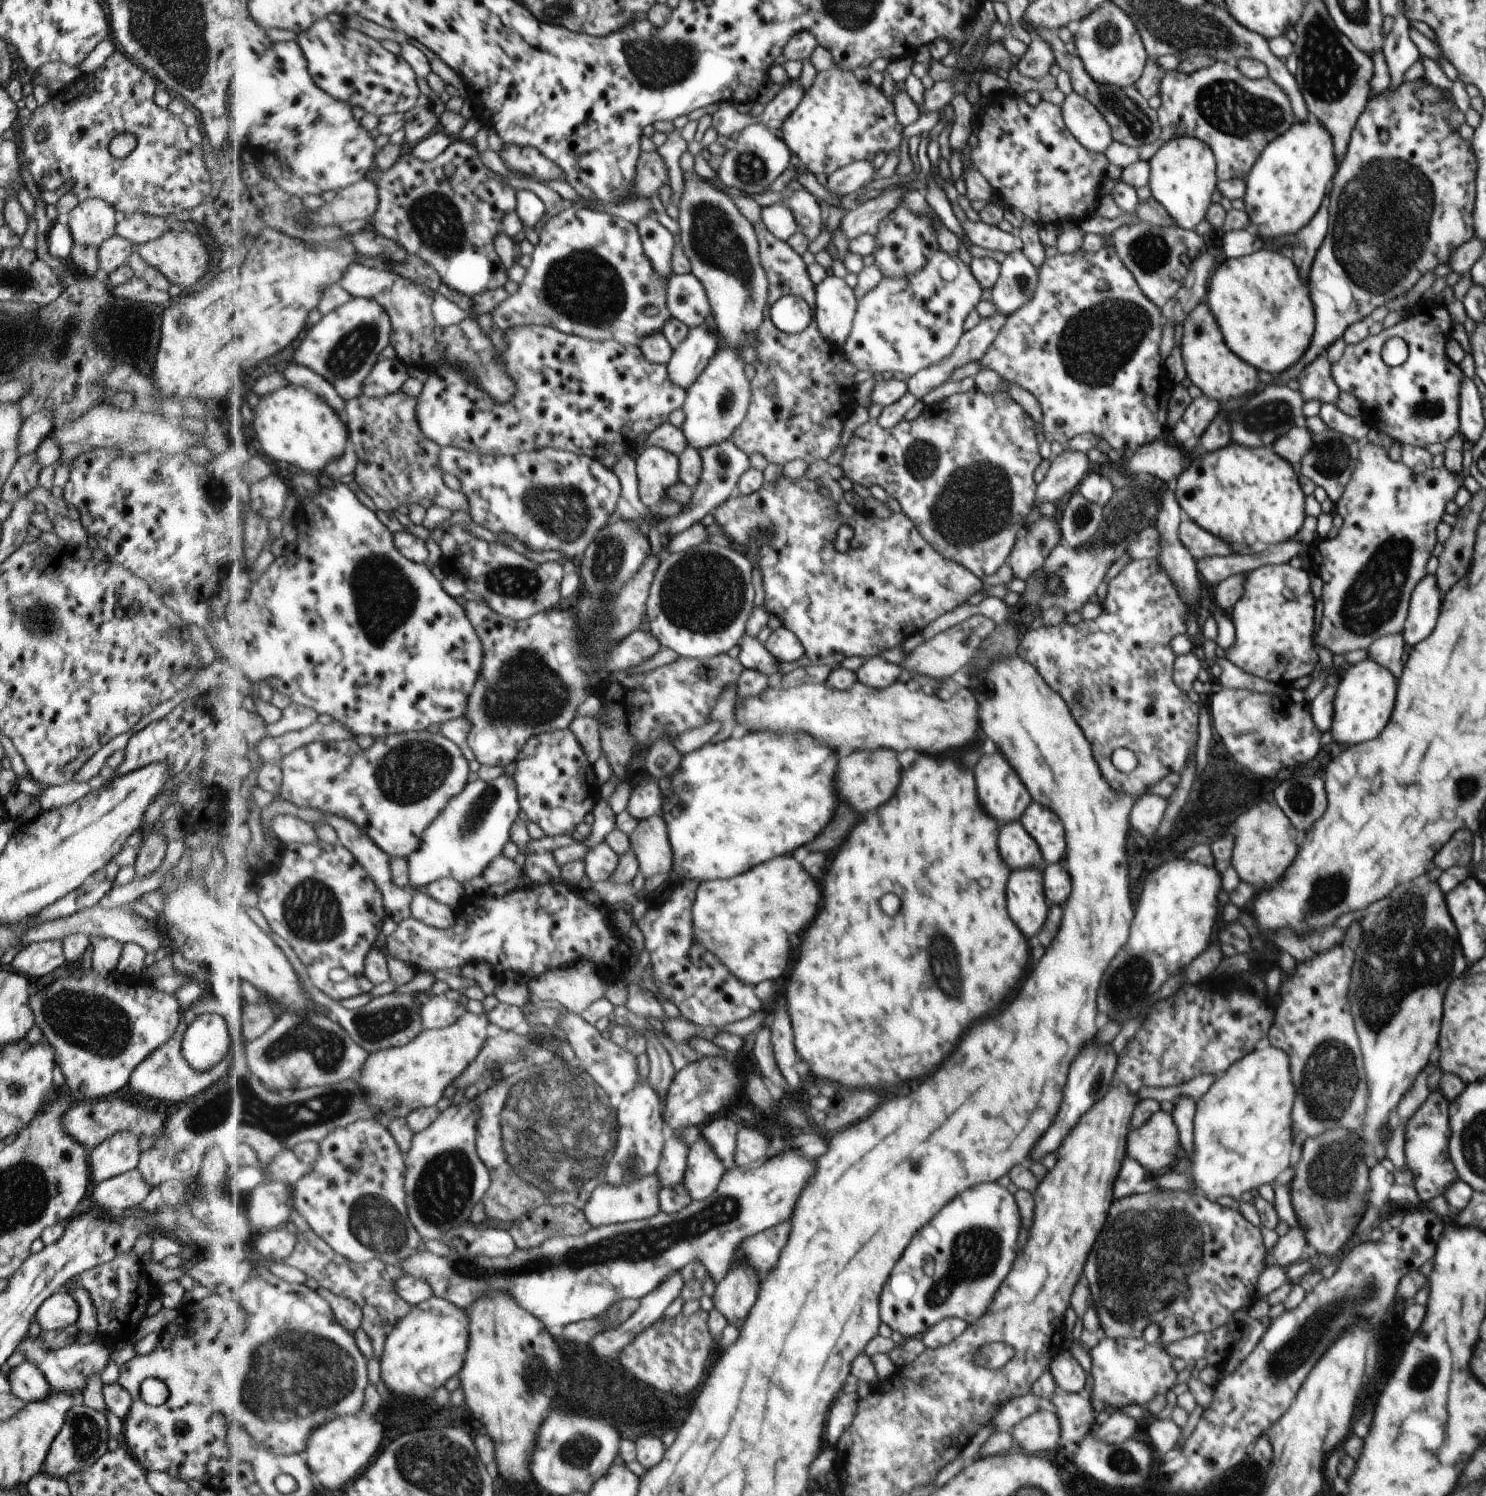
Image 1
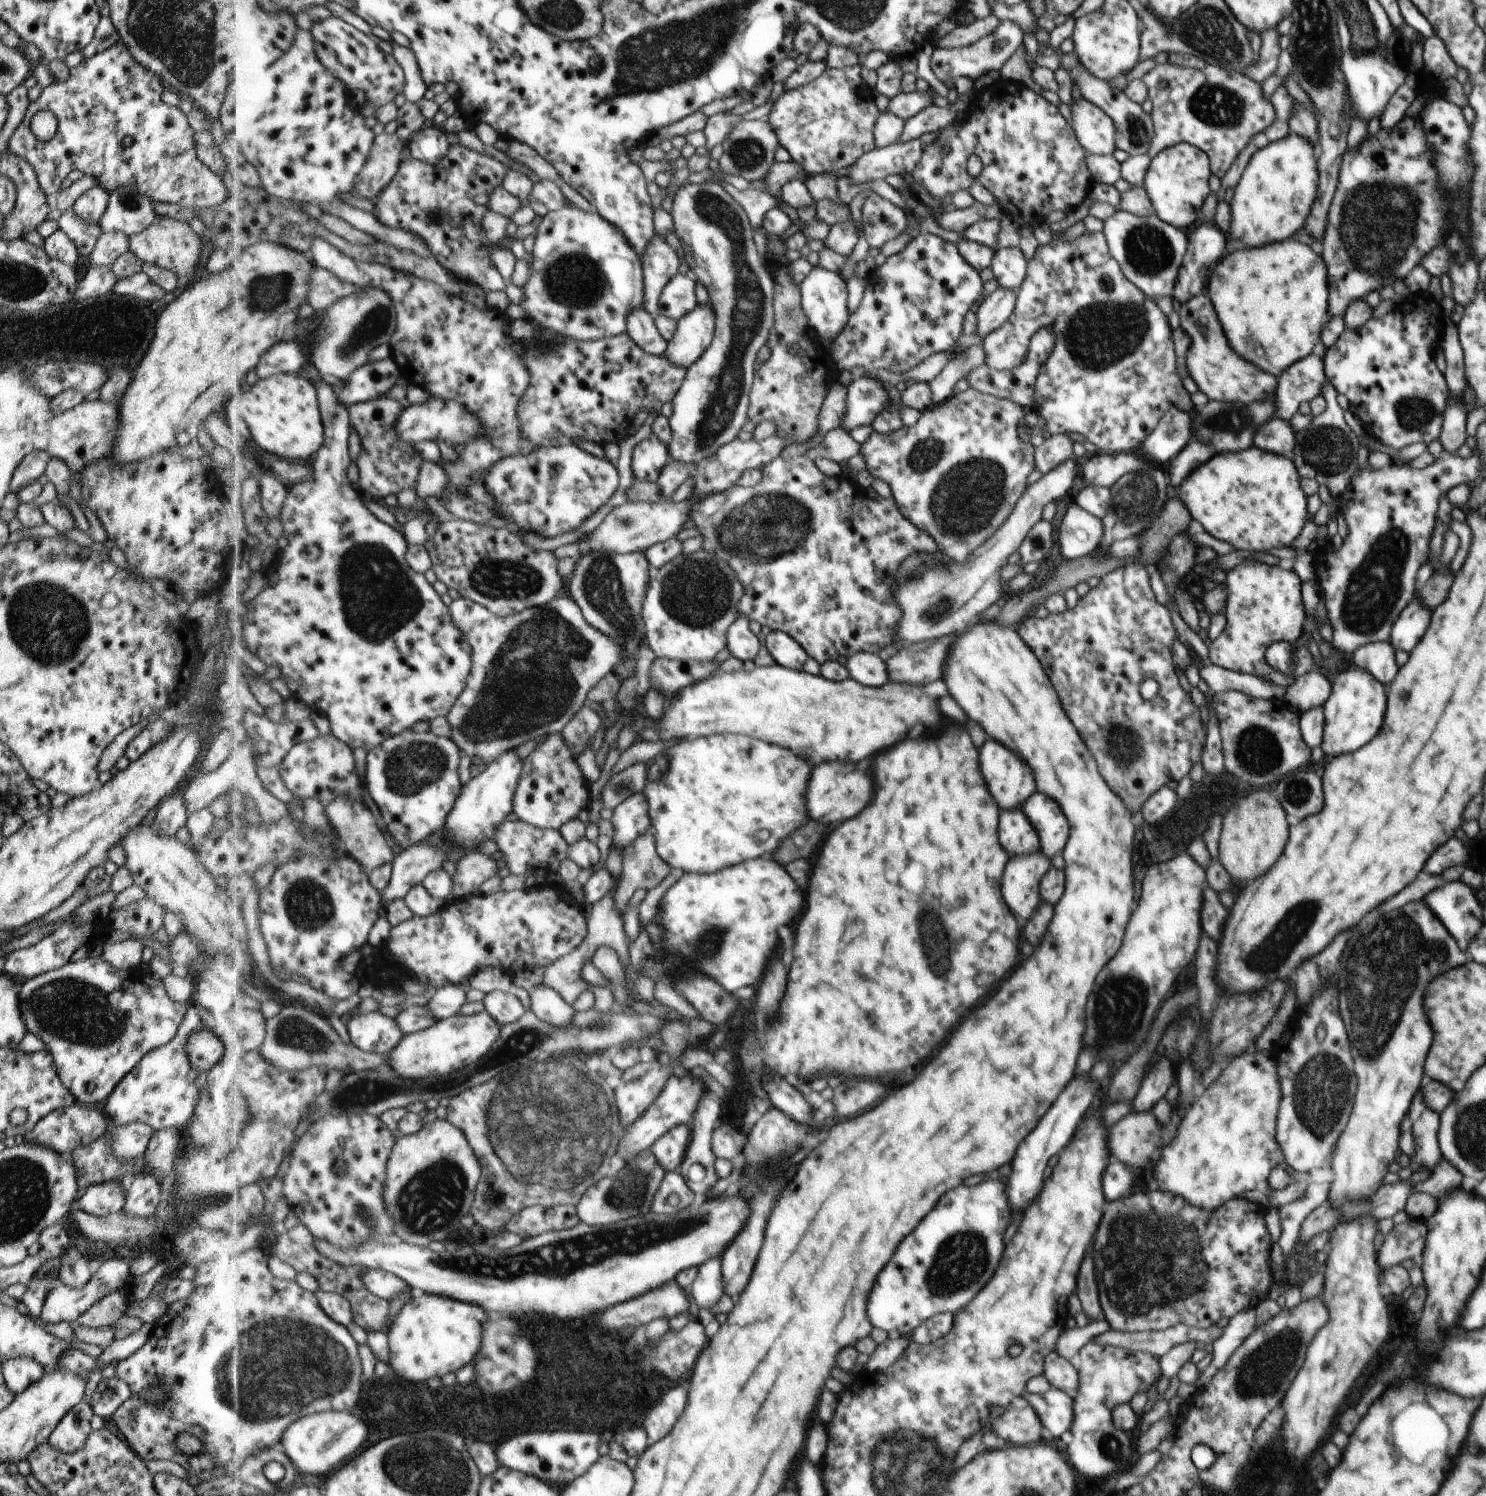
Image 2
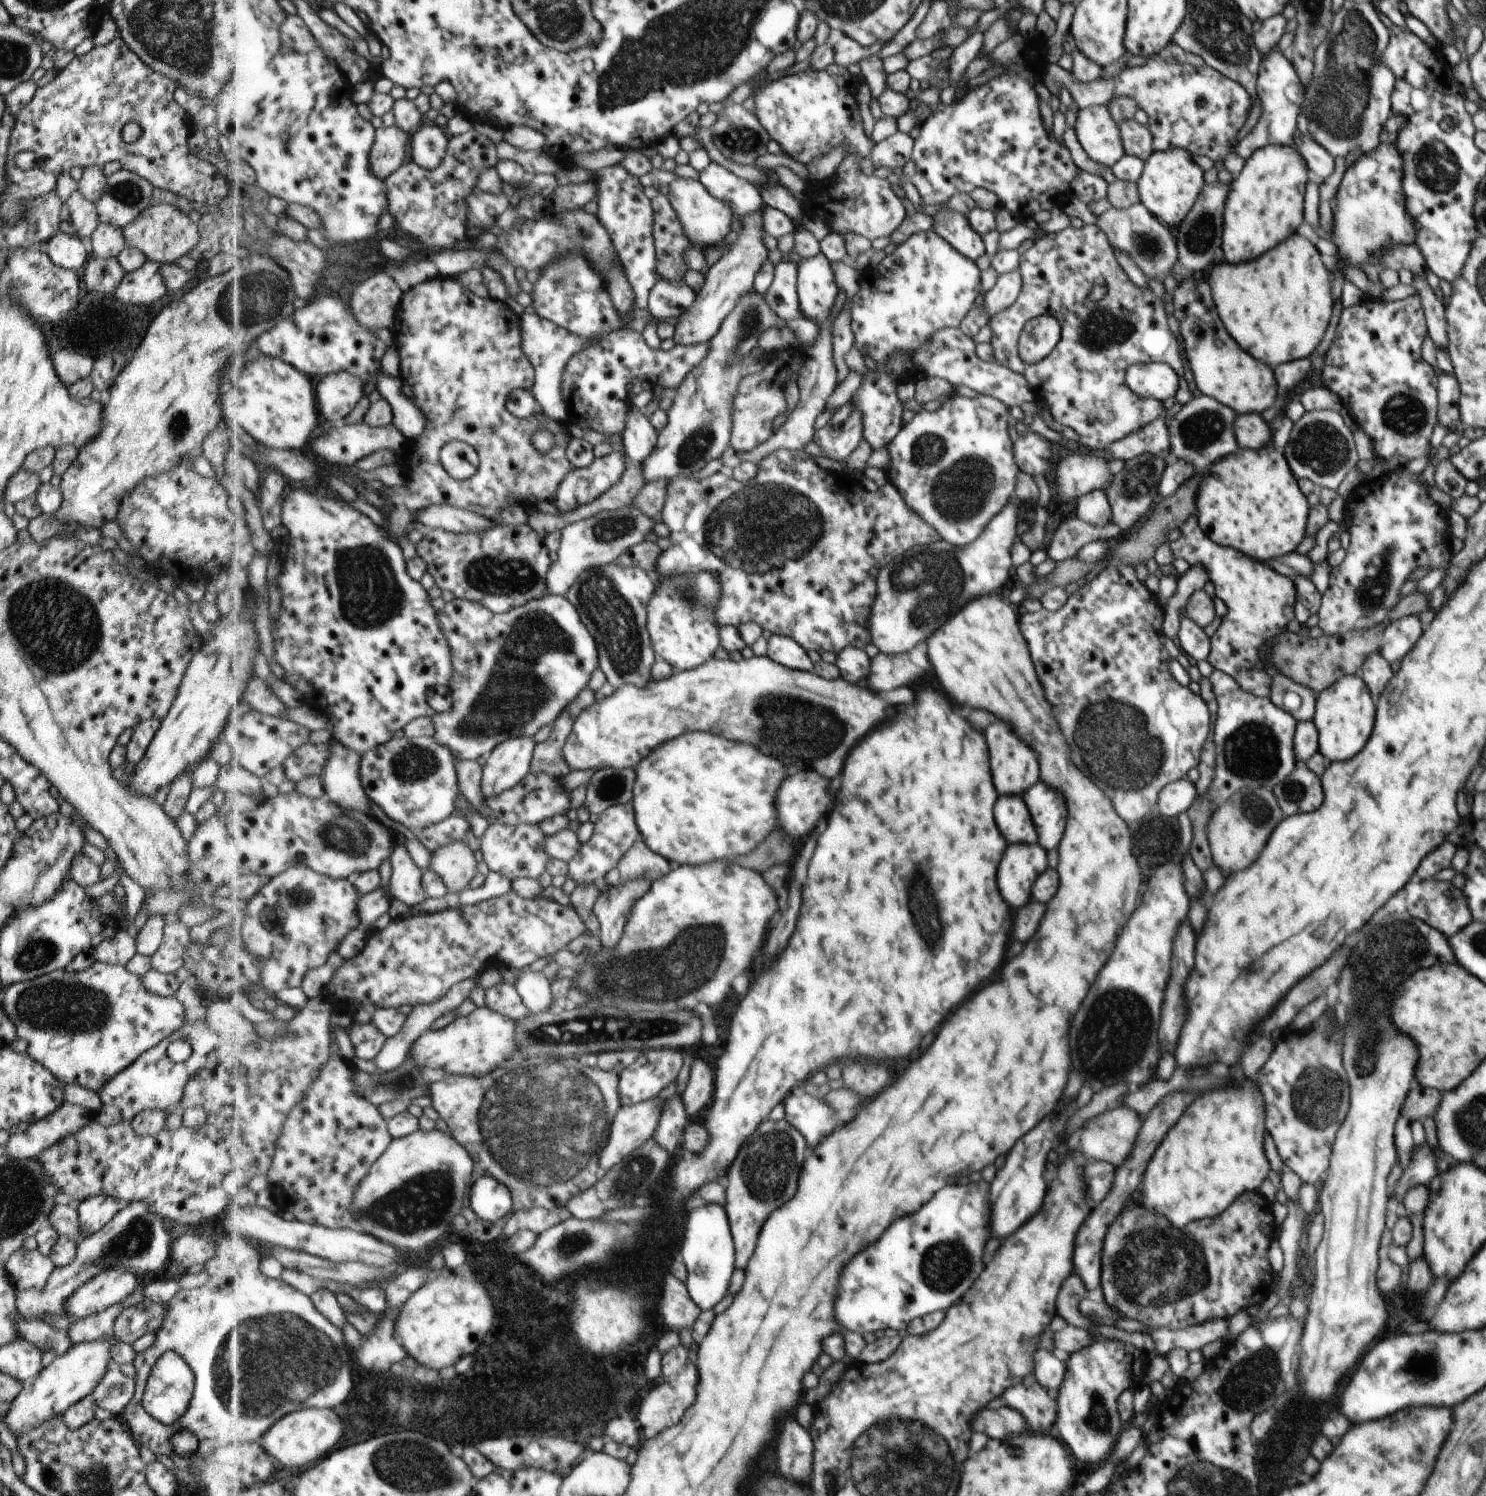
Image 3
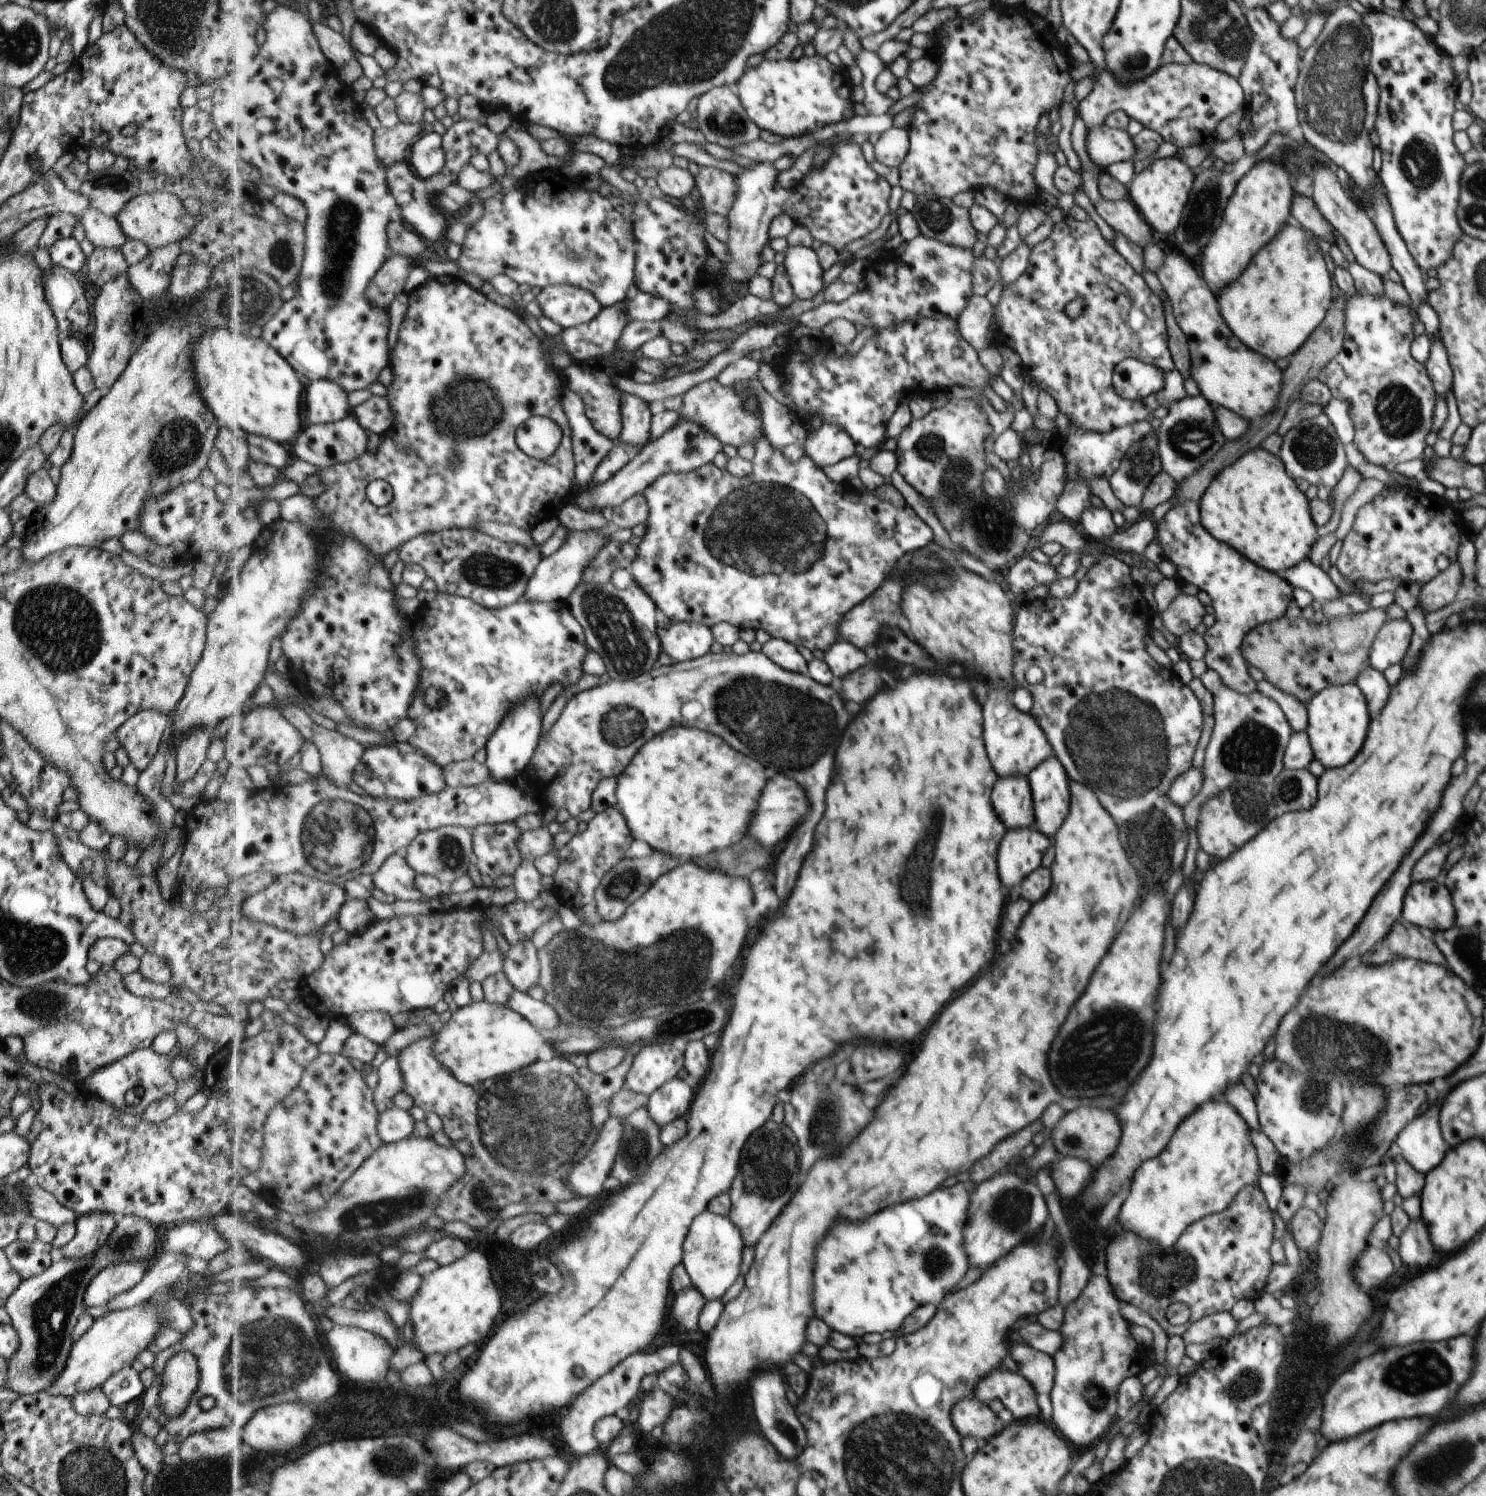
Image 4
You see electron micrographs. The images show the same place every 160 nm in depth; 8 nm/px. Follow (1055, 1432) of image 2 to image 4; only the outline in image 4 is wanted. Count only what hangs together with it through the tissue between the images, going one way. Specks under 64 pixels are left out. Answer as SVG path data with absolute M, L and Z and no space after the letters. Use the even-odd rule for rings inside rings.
M995 1372L987 1376L975 1388L975 1398L979 1400L999 1400L1015 1419L1039 1419L1036 1392L1020 1374Z

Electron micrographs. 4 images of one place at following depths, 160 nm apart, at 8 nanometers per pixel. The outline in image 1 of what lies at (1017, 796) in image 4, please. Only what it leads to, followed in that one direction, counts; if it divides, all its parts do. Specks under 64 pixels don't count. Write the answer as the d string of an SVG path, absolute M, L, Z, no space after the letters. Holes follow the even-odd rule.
M1019 821L999 826L999 854L1007 858L1011 870L1045 866L1036 842L1025 832Z

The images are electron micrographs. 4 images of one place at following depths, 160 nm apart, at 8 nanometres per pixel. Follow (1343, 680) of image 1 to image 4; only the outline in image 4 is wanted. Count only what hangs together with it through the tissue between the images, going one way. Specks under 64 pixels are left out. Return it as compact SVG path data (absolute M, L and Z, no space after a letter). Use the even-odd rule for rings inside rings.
M1353 683L1328 686L1306 705L1307 726L1305 734L1314 756L1325 769L1339 768L1353 760L1365 744L1370 714L1367 710L1365 695Z

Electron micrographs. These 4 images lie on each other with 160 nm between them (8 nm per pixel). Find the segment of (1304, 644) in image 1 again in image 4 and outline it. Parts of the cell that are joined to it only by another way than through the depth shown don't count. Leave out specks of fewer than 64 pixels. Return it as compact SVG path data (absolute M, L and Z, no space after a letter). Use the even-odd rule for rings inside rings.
M1191 501L1173 504L1163 519L1156 525L1156 534L1161 544L1163 558L1171 561L1177 568L1177 580L1181 584L1193 584L1198 590L1203 590L1211 599L1208 610L1214 616L1214 624L1206 628L1203 640L1206 644L1206 653L1202 658L1208 669L1213 669L1222 679L1222 684L1231 687L1231 690L1241 694L1255 692L1255 682L1247 674L1246 659L1243 658L1241 646L1247 633L1263 623L1279 619L1284 616L1285 608L1289 606L1289 584L1286 579L1279 578L1274 572L1269 572L1257 566L1250 559L1239 554L1234 547L1227 543L1217 542L1199 522L1198 505Z

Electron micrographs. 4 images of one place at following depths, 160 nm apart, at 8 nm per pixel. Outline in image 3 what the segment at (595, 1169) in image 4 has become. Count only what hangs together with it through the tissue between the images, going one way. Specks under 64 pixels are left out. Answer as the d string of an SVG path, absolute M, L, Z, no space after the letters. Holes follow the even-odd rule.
M651 1099L639 1104L622 1105L612 1126L608 1145L600 1156L603 1170L609 1172L653 1138L665 1104L665 1099Z

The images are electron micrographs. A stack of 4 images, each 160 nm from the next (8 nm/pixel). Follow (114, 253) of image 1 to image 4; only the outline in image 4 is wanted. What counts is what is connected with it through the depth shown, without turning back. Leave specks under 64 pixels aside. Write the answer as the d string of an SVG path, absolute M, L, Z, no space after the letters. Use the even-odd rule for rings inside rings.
M87 208L79 218L84 237L94 248L119 249L127 239L118 222L113 217L105 216L101 211Z

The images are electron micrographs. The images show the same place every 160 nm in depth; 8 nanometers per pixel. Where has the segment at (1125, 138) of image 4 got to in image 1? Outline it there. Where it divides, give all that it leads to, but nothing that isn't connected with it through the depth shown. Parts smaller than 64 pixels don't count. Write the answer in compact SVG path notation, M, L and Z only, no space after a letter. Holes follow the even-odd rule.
M1073 90L1064 96L1060 106L1066 129L1088 151L1105 152L1111 144L1112 136L1109 125L1097 109Z

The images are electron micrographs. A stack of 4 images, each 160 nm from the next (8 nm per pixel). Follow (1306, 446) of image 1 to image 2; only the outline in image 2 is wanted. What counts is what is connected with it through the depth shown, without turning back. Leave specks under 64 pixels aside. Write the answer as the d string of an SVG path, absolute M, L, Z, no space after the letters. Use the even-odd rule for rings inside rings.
M1271 419L1259 427L1254 446L1278 455L1289 454L1294 447L1294 432L1288 421Z

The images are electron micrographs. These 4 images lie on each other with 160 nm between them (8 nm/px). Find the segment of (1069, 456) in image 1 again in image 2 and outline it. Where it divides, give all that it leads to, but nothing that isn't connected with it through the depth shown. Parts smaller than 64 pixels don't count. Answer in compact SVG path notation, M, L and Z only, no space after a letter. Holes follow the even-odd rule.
M1067 459L1027 485L1006 521L962 563L950 560L939 550L909 556L896 575L895 602L902 610L896 640L905 640L905 644L933 641L956 636L975 625L981 614L999 598L999 568L1007 562L1007 556L1017 551L1031 528L1041 521L1045 504L1059 500L1061 494L1071 488L1075 476L1075 461Z

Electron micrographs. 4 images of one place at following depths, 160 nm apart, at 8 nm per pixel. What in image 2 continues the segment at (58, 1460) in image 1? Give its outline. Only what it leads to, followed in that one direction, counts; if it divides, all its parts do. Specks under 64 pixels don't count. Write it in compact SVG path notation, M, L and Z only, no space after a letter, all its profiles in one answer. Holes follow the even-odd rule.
M79 1401L57 1421L46 1442L59 1452L74 1453L84 1445L86 1436L92 1431L93 1414L89 1403Z

